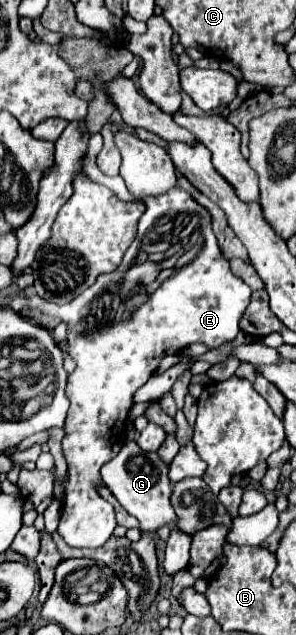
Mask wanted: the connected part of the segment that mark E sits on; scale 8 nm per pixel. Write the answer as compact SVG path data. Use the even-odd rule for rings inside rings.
M179 187L141 201L145 204L145 213L139 219L139 233L127 249L117 273L101 275L95 285L67 305L45 303L41 297L19 297L23 311L37 309L67 323L69 355L77 363L65 389L71 401L63 439L69 483L57 529L69 547L103 547L117 525L115 509L99 497L97 485L101 483L99 469L119 453L125 441L125 421L133 407L133 393L147 383L165 355L181 353L181 349L191 343L203 343L207 349L231 343L239 333L239 319L251 301L249 285L231 273L229 261L223 259L219 251L211 231L211 215L205 207ZM139 251L155 251L157 263L173 263L171 275L163 279L157 291L151 293L129 319L107 319L107 313L95 311L93 303L109 293L109 283L117 281L119 273L125 273L135 263Z

